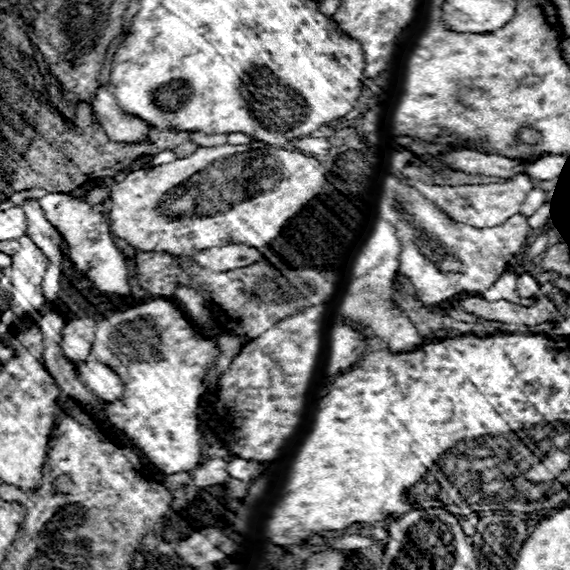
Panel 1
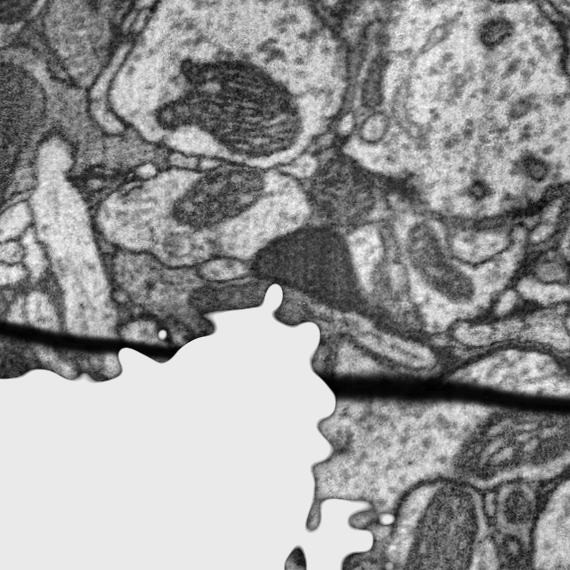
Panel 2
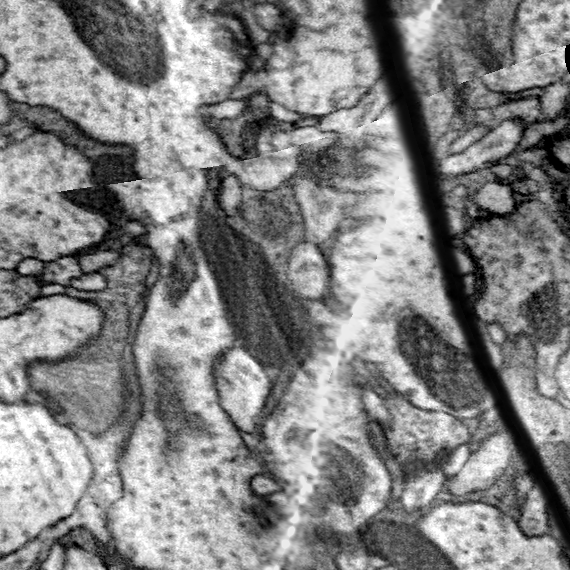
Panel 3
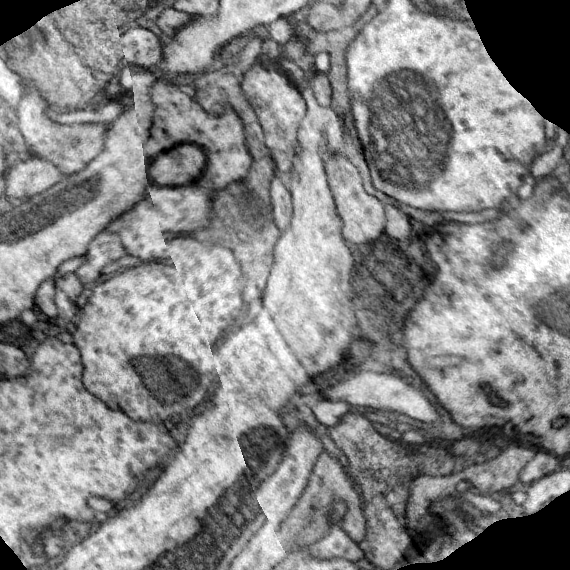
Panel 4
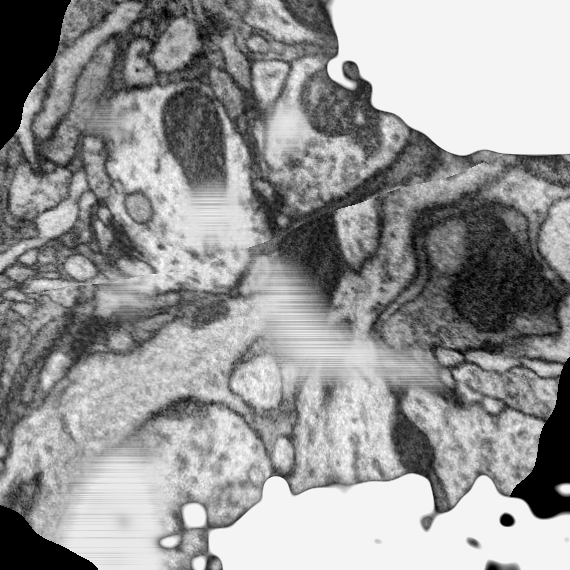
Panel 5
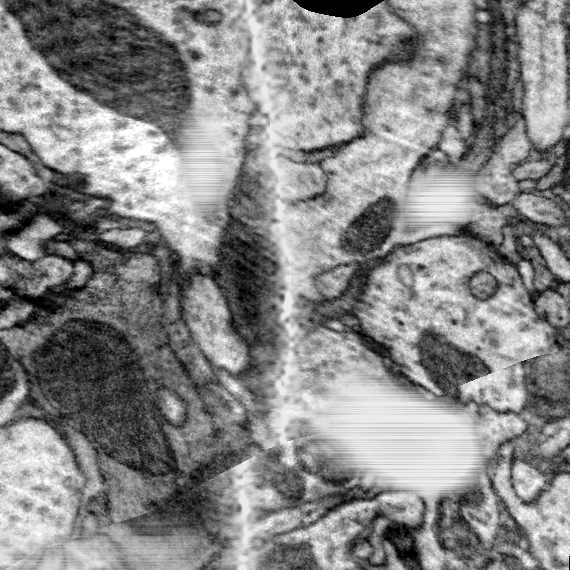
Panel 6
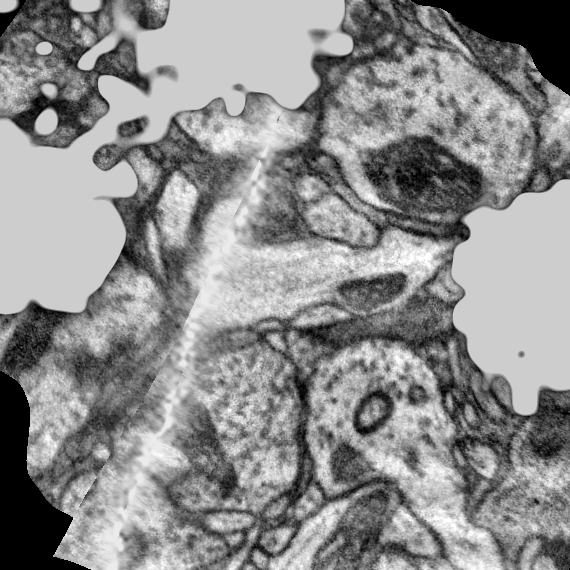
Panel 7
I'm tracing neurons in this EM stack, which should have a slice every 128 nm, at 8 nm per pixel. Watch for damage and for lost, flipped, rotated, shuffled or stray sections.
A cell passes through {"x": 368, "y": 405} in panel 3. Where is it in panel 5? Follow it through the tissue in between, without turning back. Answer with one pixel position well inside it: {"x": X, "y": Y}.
{"x": 269, "y": 76}

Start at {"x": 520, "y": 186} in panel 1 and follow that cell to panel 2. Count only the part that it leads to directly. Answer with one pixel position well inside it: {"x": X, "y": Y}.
{"x": 469, "y": 245}

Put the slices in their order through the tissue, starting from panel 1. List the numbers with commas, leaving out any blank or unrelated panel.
1, 2, 4, 7, 6, 5, 3

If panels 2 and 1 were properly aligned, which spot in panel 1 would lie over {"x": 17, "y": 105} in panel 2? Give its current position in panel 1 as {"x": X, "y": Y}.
{"x": 12, "y": 94}

